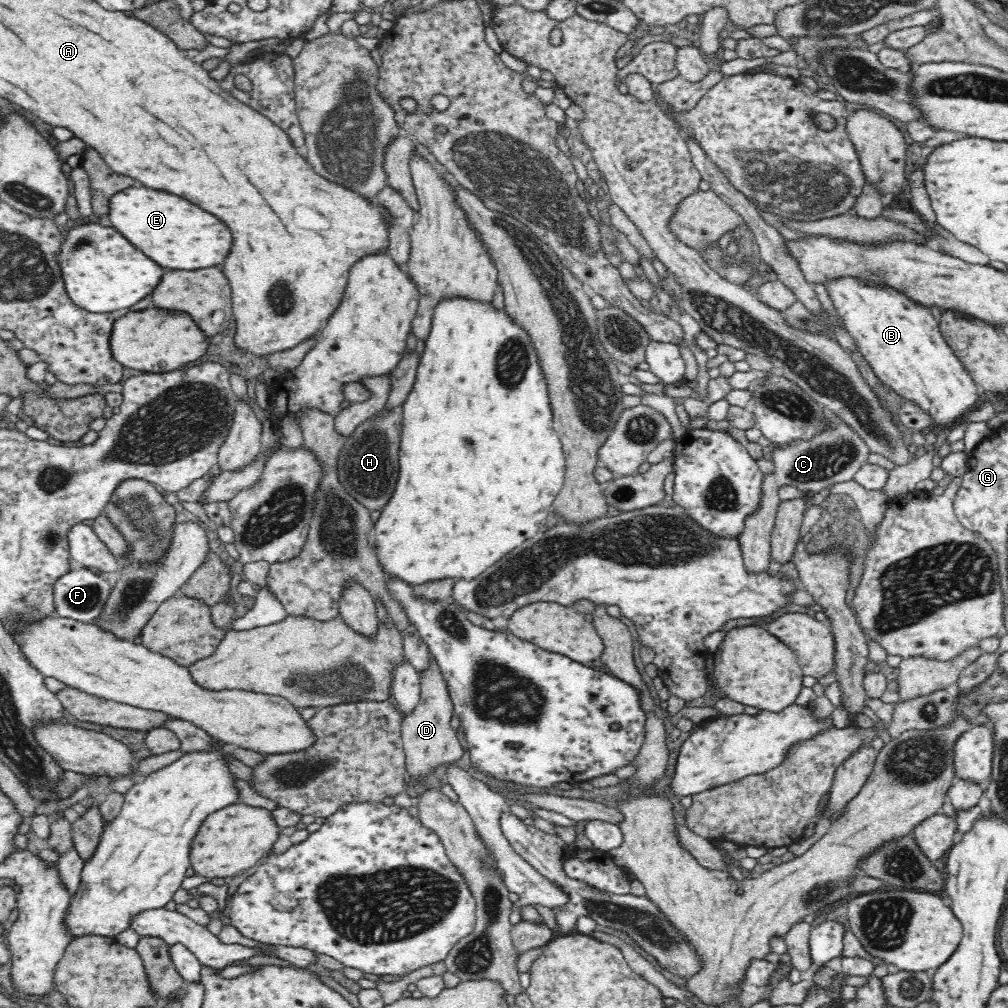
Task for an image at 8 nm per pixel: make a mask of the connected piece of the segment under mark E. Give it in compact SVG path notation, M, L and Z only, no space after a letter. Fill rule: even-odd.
M128 188L110 200L110 220L116 230L120 230L136 248L140 248L148 258L156 260L160 266L174 268L174 270L198 270L198 268L210 268L224 262L224 258L230 254L232 248L232 234L224 226L222 220L218 220L214 214L204 212L196 204L168 194L168 192L156 192L152 188Z

